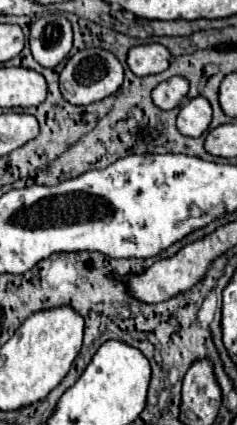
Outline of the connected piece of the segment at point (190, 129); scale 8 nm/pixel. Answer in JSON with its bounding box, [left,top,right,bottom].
[178,96,212,138]

